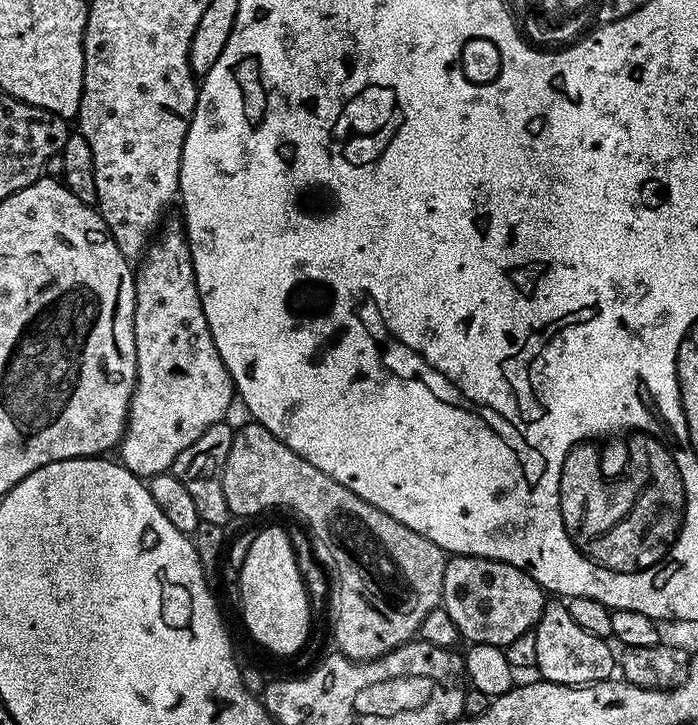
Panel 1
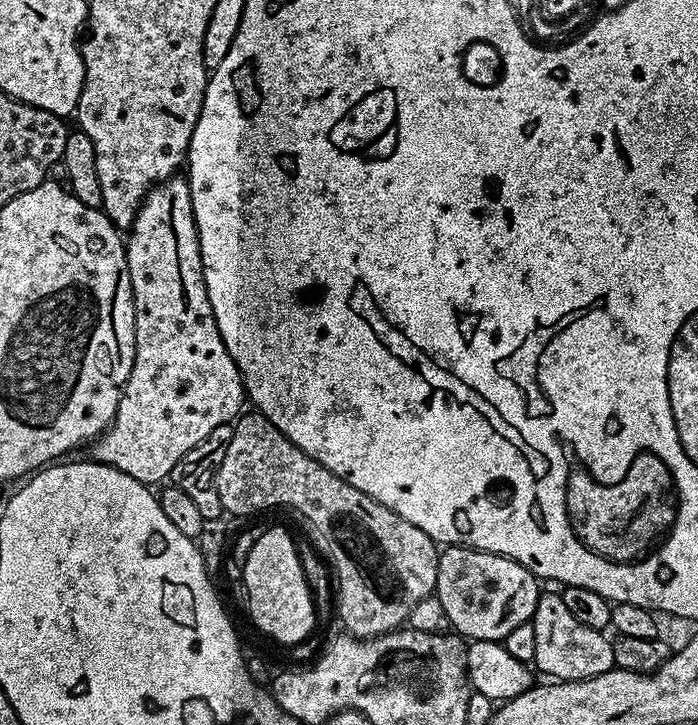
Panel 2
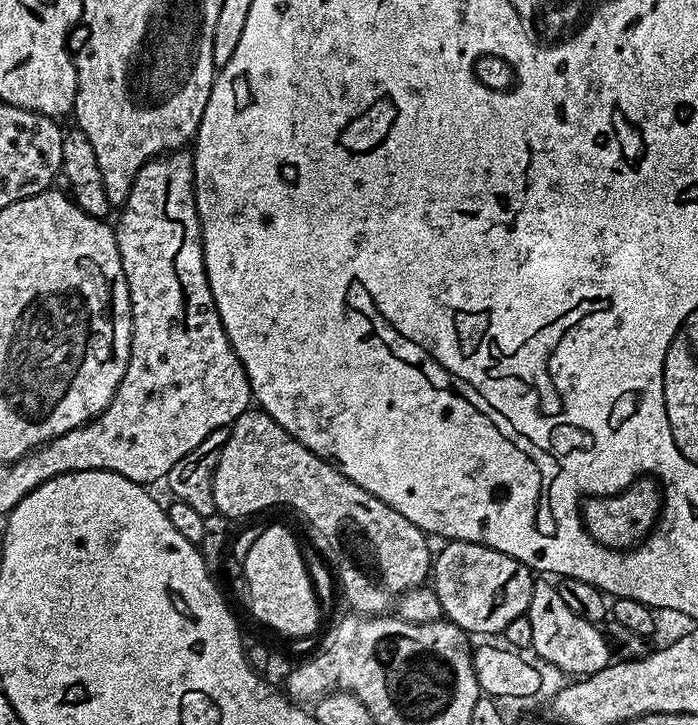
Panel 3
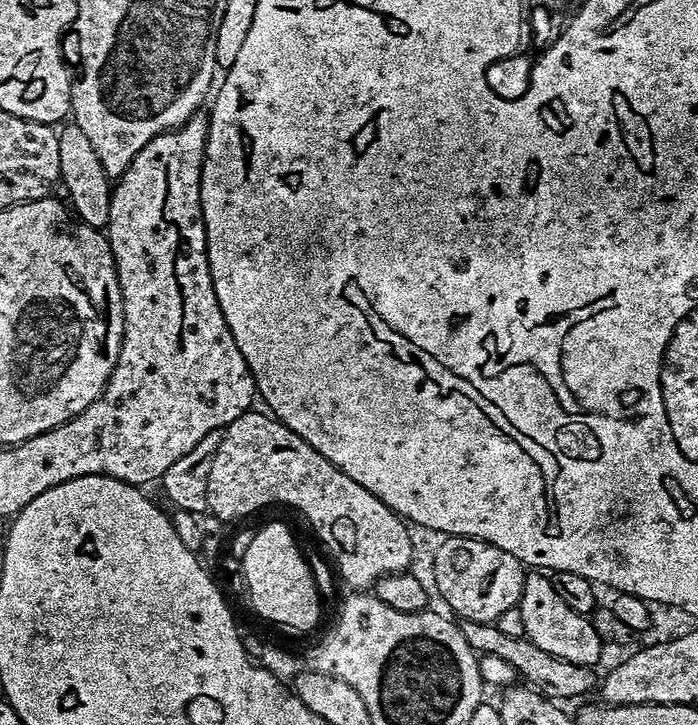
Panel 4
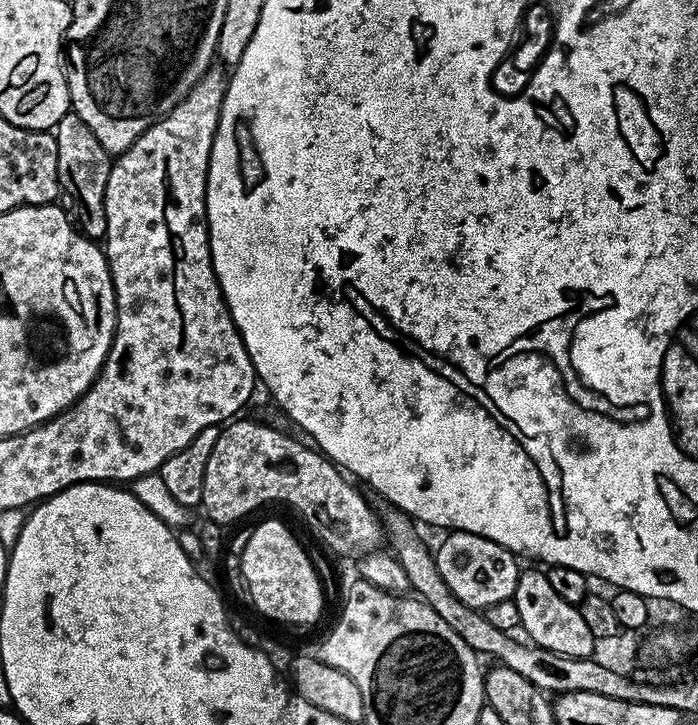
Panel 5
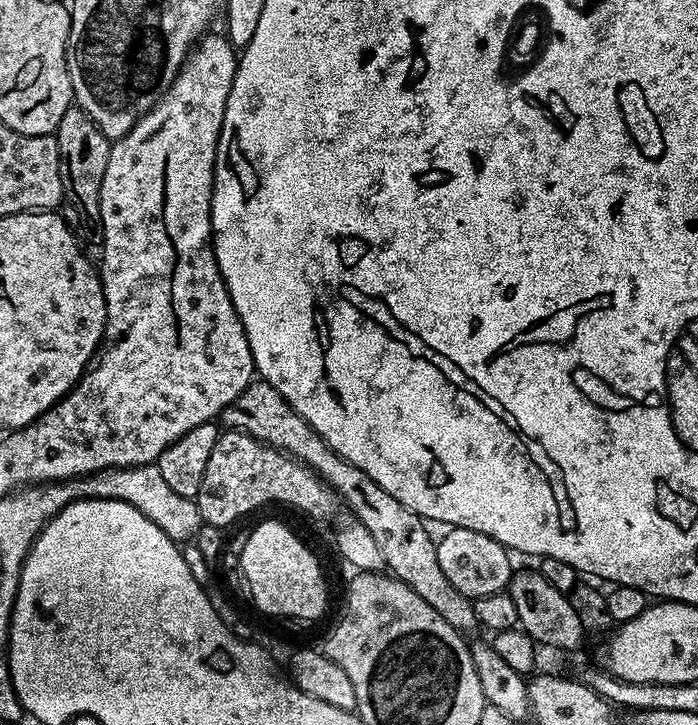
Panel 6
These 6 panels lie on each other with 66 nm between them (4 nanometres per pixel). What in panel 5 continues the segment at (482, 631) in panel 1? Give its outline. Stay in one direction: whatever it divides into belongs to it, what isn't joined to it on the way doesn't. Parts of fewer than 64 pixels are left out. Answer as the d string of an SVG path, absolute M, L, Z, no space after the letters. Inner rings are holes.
M451 531L445 536L447 537L435 553L436 565L446 586L463 604L486 610L496 603L515 597L522 571L521 561L515 552L498 546L498 542L482 535L469 532Z

